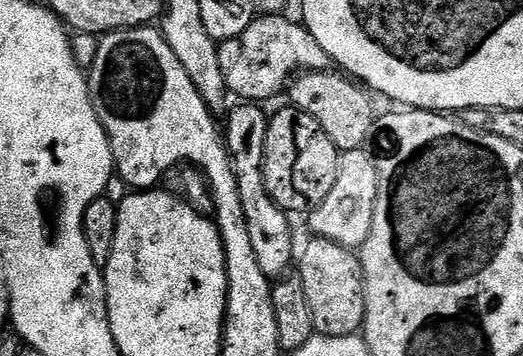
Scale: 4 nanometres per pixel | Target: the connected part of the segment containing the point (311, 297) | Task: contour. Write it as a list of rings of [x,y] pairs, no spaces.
[[[319,238],[309,239],[309,244],[305,246],[304,253],[299,253],[298,268],[300,272],[298,278],[302,282],[302,290],[306,290],[306,303],[310,306],[310,318],[314,318],[316,332],[322,336],[355,336],[364,327],[364,271],[360,265],[360,257],[351,248],[344,248],[341,244],[335,244],[332,240],[321,240]]]

